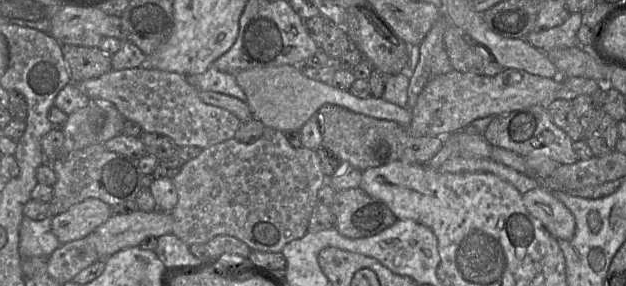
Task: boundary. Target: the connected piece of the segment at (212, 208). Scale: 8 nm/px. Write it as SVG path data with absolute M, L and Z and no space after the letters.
M265 127L262 136L253 143L242 143L233 137L203 149L197 157L185 162L180 172L171 180L178 194L178 202L170 212L173 219L172 234L186 245L206 244L217 235L229 235L244 242L251 251L276 253L281 252L287 243L299 239L306 234L312 209L317 204L318 190L325 184L327 179L322 172L320 159L316 150L311 150L303 146L294 148L290 145L282 131Z

